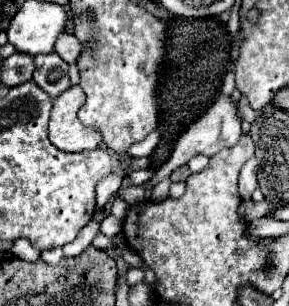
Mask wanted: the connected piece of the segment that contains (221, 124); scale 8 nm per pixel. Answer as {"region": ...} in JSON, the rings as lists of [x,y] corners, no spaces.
{"region":[[[219,94],[213,104],[201,114],[201,118],[197,118],[193,124],[189,124],[185,130],[179,132],[177,140],[175,140],[175,146],[173,146],[173,152],[169,156],[169,160],[155,172],[153,176],[153,186],[163,180],[163,178],[169,178],[173,174],[173,170],[177,170],[179,166],[187,164],[193,156],[213,156],[217,154],[221,148],[229,148],[233,144],[237,144],[241,136],[241,120],[239,120],[239,114],[237,114],[237,106],[233,102],[231,96],[227,94]]]}

